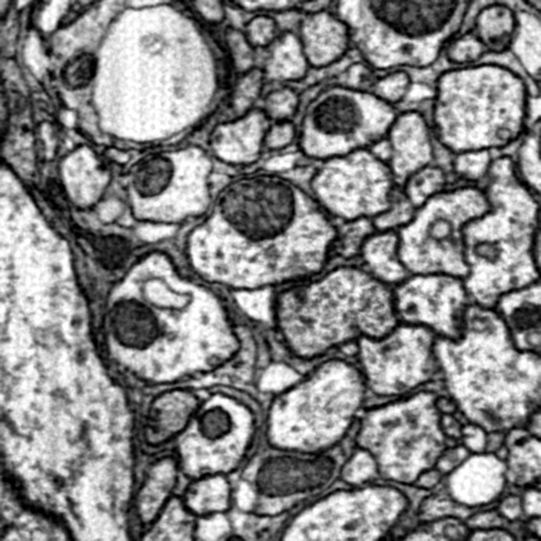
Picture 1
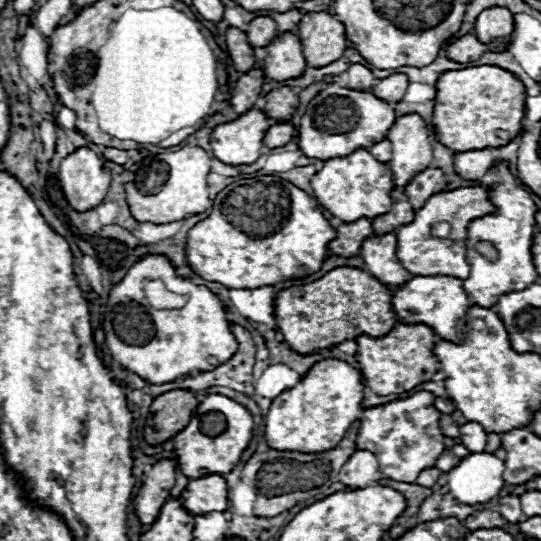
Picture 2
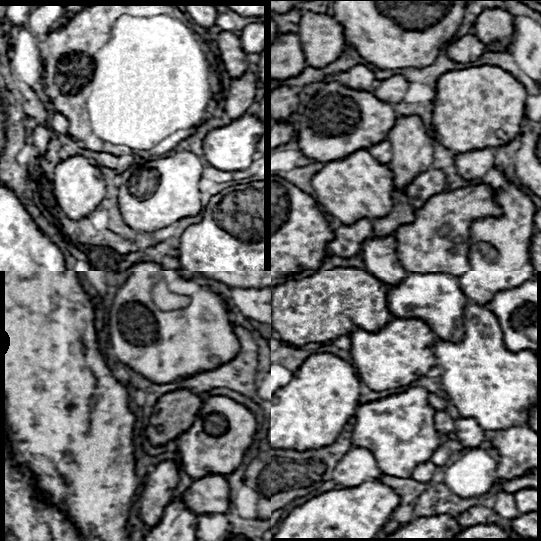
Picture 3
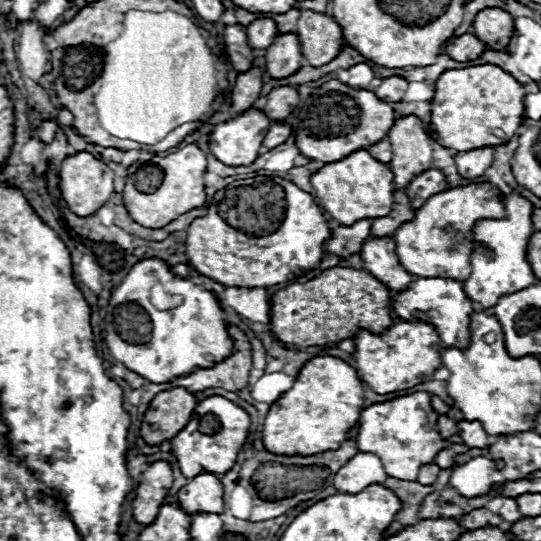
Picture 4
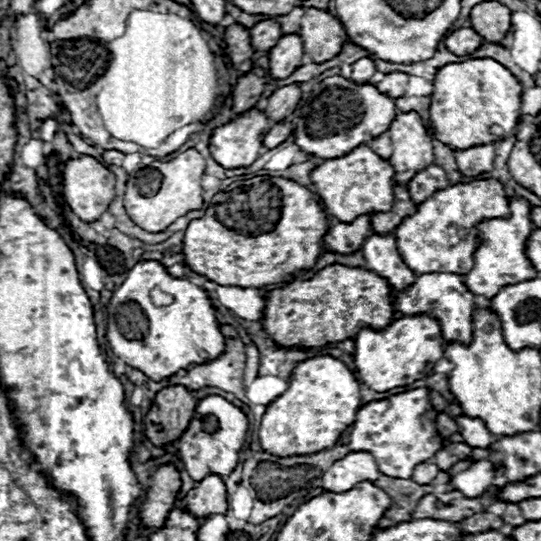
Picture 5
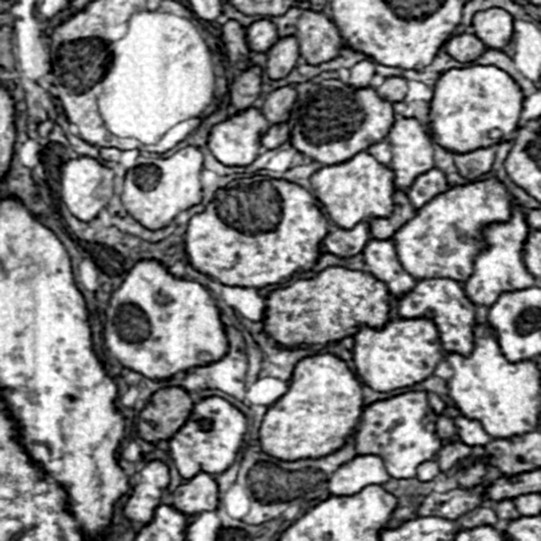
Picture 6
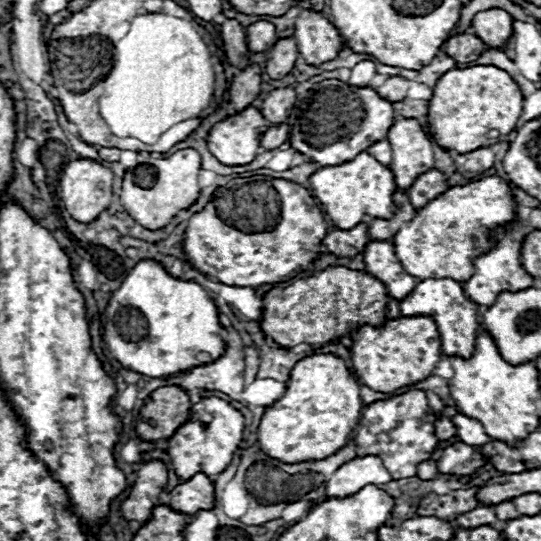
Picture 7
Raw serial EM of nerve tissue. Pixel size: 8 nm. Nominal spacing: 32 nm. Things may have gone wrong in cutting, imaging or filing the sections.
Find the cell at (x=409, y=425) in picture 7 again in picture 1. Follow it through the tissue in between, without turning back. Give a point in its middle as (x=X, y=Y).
(x=406, y=437)

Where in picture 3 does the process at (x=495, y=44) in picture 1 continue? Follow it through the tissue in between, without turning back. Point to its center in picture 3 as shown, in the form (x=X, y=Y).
(x=494, y=28)

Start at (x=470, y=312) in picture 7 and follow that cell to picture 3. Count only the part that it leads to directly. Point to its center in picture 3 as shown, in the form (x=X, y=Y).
(x=437, y=298)

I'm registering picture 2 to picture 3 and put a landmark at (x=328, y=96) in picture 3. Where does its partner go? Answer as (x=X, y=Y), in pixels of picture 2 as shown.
(x=328, y=95)

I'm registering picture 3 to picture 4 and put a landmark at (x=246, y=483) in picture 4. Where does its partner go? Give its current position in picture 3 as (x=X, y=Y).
(x=250, y=483)

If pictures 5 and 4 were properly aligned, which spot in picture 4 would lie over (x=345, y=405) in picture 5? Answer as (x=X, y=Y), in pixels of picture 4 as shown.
(x=349, y=405)

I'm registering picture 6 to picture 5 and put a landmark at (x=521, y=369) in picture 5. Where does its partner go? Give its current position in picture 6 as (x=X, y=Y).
(x=519, y=377)

